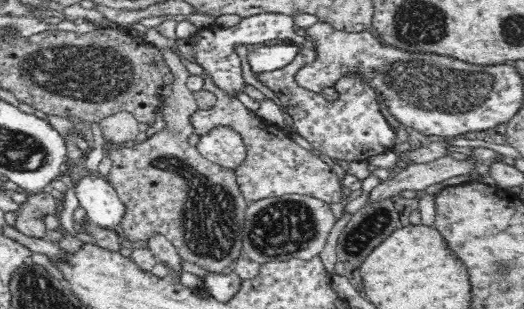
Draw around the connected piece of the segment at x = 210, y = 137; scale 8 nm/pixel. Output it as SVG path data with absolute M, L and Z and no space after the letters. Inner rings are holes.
M216 126L205 135L200 135L195 145L202 157L222 168L232 171L246 158L242 136L226 126Z

